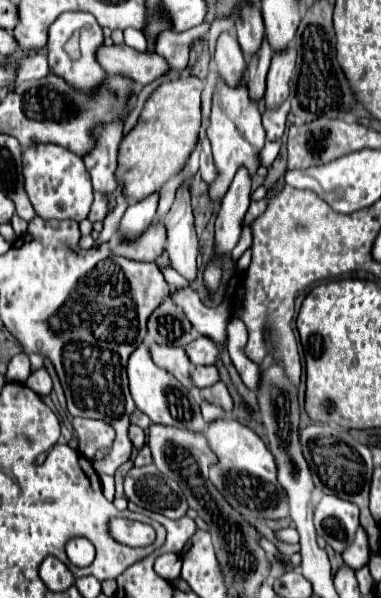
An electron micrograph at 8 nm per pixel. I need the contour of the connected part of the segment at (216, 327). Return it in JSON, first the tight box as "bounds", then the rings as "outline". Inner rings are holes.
{"bounds":[171,287,229,345],"outline":[[[191,287],[171,291],[171,301],[185,311],[187,319],[201,335],[209,335],[211,339],[217,339],[223,345],[227,337],[227,321],[229,321],[227,305],[207,307],[199,299],[199,293],[193,291]]]}

